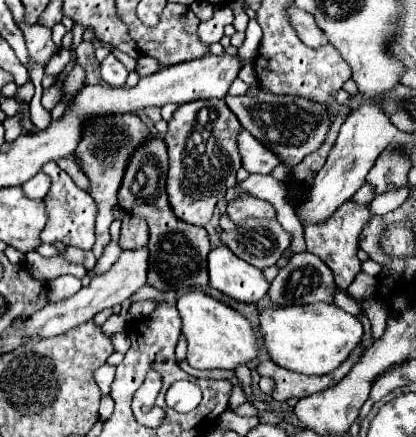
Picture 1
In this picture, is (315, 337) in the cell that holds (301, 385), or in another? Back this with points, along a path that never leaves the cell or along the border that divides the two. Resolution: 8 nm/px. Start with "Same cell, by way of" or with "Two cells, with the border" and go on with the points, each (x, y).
Two cells, with the border (279, 365), (284, 367), (284, 369), (297, 371), (307, 376), (329, 375), (335, 369)

